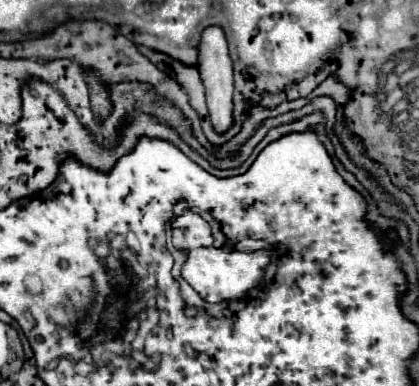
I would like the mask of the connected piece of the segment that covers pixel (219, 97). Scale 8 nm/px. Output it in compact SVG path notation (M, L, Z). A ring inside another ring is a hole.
M210 25L202 31L202 39L198 45L198 73L206 89L206 101L210 109L210 119L216 131L226 131L232 125L232 93L234 93L234 83L232 83L232 59L228 55L228 43L224 37L222 27Z

